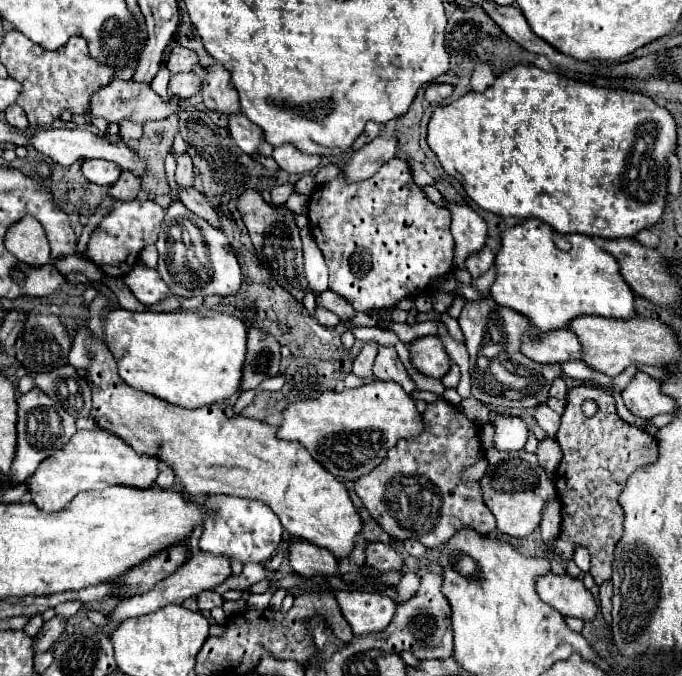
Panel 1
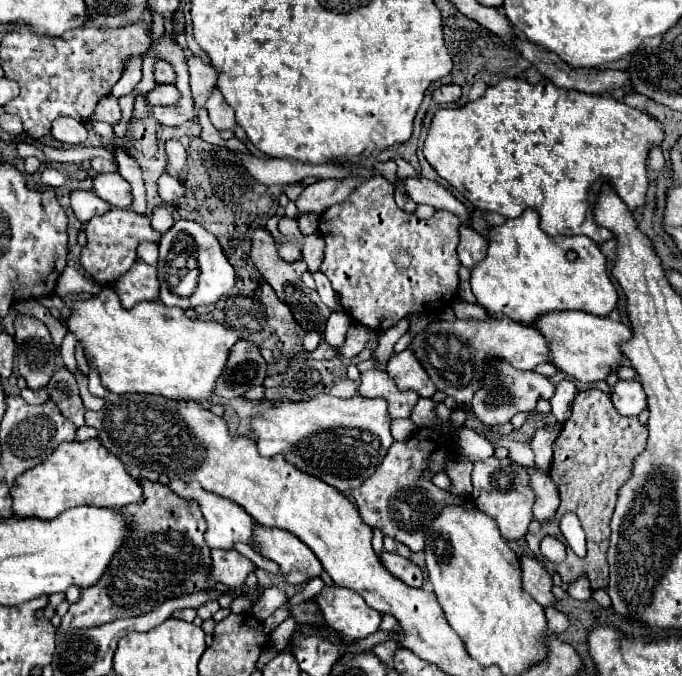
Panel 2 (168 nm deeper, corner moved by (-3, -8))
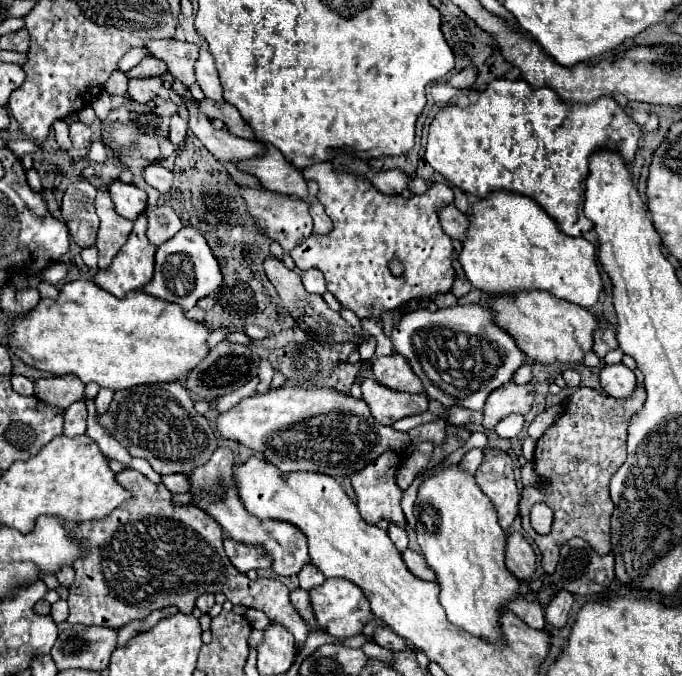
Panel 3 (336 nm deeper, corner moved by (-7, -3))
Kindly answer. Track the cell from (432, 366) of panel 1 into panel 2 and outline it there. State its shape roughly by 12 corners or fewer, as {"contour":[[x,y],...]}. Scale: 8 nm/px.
{"contour":[[412,348],[392,354],[386,372],[400,390],[432,398],[434,382]]}

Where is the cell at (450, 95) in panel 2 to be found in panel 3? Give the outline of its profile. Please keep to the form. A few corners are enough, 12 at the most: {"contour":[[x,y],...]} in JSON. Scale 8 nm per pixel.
{"contour":[[476,67],[454,73],[450,85],[464,91],[476,81]]}

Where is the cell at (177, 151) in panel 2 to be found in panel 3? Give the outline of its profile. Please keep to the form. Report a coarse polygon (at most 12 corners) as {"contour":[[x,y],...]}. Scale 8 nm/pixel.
{"contour":[[178,113],[172,115],[170,139],[182,143],[188,135],[188,121]]}

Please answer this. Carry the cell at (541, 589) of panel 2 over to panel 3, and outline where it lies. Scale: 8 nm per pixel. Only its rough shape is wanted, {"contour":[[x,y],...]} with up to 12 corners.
{"contour":[[520,533],[506,537],[506,569],[524,581],[532,577],[536,555]]}

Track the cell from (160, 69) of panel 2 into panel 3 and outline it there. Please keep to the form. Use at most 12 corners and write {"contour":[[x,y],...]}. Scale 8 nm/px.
{"contour":[[144,57],[126,75],[158,77],[166,73],[156,57]]}

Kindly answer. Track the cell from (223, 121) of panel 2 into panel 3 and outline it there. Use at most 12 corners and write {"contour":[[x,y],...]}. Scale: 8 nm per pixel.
{"contour":[[200,45],[196,81],[204,95],[222,101],[222,87],[208,47]]}

